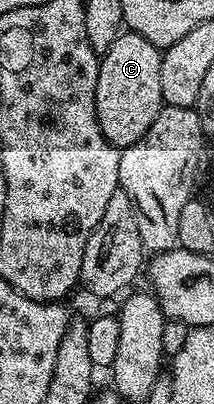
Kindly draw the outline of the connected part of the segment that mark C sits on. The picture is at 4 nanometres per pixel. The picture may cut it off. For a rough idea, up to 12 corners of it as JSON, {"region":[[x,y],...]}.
{"region":[[125,30],[100,57],[95,110],[126,148],[155,122],[162,49]]}

